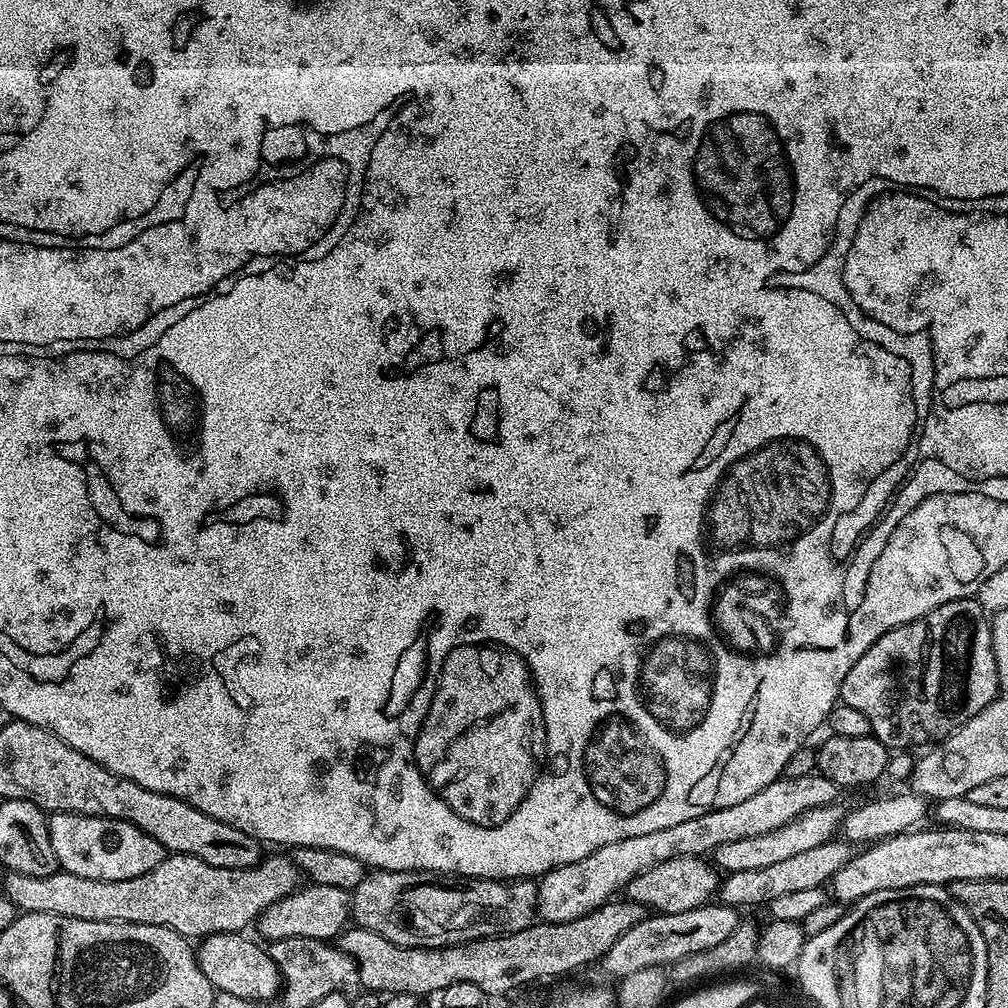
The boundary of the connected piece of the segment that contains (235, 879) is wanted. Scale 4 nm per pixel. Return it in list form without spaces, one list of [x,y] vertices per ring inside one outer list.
[[[165,855],[154,870],[146,870],[138,878],[129,880],[95,880],[78,878],[78,874],[66,871],[55,872],[49,876],[27,876],[17,872],[5,875],[3,895],[21,913],[41,912],[42,914],[62,914],[66,918],[82,918],[90,922],[134,922],[150,926],[166,926],[185,938],[203,938],[213,932],[240,932],[248,923],[259,921],[260,913],[266,911],[274,902],[291,896],[297,891],[298,873],[294,862],[287,855],[265,855],[253,868],[215,868],[193,856]]]

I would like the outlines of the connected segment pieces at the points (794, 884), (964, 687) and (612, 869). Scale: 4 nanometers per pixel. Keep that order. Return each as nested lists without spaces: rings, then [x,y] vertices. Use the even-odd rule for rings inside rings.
[[[843,839],[827,840],[822,846],[813,846],[810,850],[801,850],[794,858],[786,858],[783,862],[774,862],[771,866],[762,866],[759,870],[738,870],[729,872],[719,881],[718,900],[730,908],[743,910],[755,904],[766,906],[774,898],[782,894],[790,894],[793,890],[814,890],[824,888],[846,862],[855,858],[857,845]]]
[[[969,598],[946,602],[925,616],[891,628],[870,646],[870,650],[866,650],[866,654],[862,654],[862,658],[858,658],[858,662],[854,662],[850,674],[846,674],[840,687],[840,700],[866,714],[872,735],[877,736],[888,749],[915,750],[935,745],[951,732],[957,732],[1001,691],[992,649],[990,616],[984,613],[978,601]]]
[[[813,774],[806,778],[790,778],[784,776],[770,782],[758,794],[750,794],[746,802],[738,802],[734,806],[719,808],[713,812],[702,814],[698,818],[689,818],[686,822],[678,822],[678,826],[666,826],[666,830],[654,830],[651,834],[638,834],[634,838],[622,838],[618,842],[610,842],[594,854],[586,854],[586,858],[578,858],[578,862],[563,864],[545,872],[538,880],[538,916],[545,924],[570,922],[574,918],[582,918],[582,914],[590,914],[595,908],[601,908],[617,895],[619,890],[627,889],[629,882],[638,874],[679,856],[707,857],[715,853],[718,846],[726,842],[738,842],[738,838],[758,838],[758,834],[770,834],[770,830],[778,830],[778,826],[786,826],[794,818],[806,814],[806,810],[814,810],[818,806],[837,803],[838,789],[834,782],[826,777]]]

